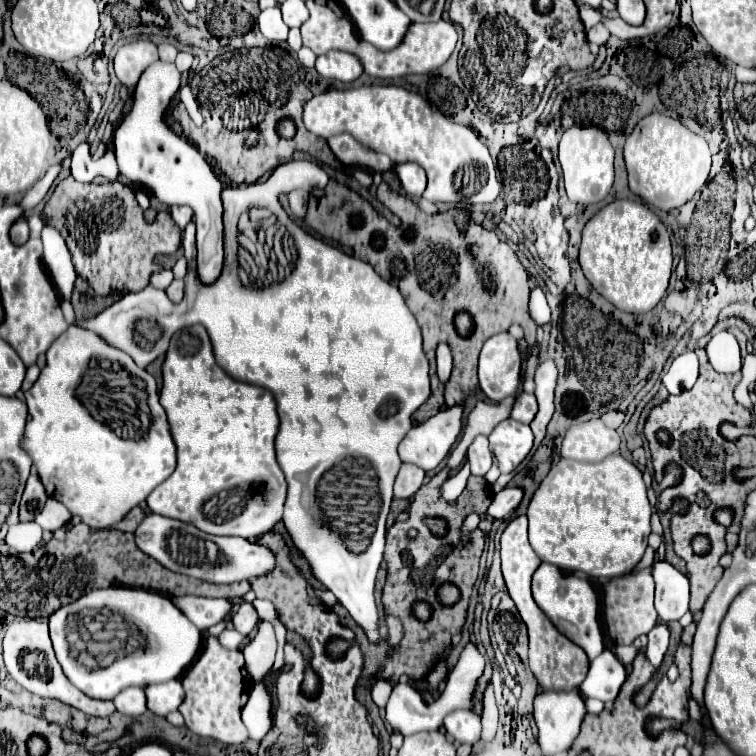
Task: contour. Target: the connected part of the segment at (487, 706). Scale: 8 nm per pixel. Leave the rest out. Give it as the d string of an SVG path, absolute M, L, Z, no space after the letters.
M489 682L485 692L483 692L483 712L481 712L481 724L483 724L483 732L481 738L483 740L493 740L495 730L497 730L497 704L495 704L495 696L493 696L493 684Z

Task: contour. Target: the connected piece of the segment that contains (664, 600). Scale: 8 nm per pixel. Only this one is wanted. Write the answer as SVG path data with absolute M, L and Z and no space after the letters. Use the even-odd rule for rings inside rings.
M667 561L662 567L654 567L652 573L657 591L654 606L659 620L679 620L689 610L689 578ZM658 592L658 593L657 593Z

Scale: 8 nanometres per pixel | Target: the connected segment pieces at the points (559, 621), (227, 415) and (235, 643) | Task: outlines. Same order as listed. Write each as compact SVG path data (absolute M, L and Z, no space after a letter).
M541 564L533 574L533 598L545 612L545 616L553 622L553 626L571 642L581 646L591 660L603 652L603 636L599 626L599 594L591 582L553 564Z
M193 326L175 332L171 338L171 346L163 362L163 386L159 392L159 402L167 412L169 430L177 446L177 468L149 494L147 506L151 512L183 520L207 534L257 538L269 532L283 516L287 492L285 476L275 460L273 448L279 428L273 394L261 386L233 380L215 362L205 328Z
M225 628L221 634L219 634L219 642L227 648L239 648L239 644L243 642L243 634L241 632L235 632L233 628Z

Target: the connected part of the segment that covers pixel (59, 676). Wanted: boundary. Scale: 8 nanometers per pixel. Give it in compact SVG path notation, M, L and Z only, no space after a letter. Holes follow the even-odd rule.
M19 618L15 622L11 622L7 626L7 632L5 632L5 638L3 638L3 658L5 658L5 666L7 666L7 672L11 674L11 678L21 684L23 688L27 688L29 692L37 694L37 696L43 696L43 698L57 698L89 716L111 716L115 712L115 706L113 702L99 702L99 700L93 700L89 696L85 696L83 692L79 692L75 686L71 686L71 682L65 678L57 658L55 658L55 652L53 652L53 646L51 646L51 640L49 640L49 630L47 630L47 622L45 620L31 620L31 618ZM31 648L35 650L31 650ZM49 656L51 656L51 674L49 674Z

